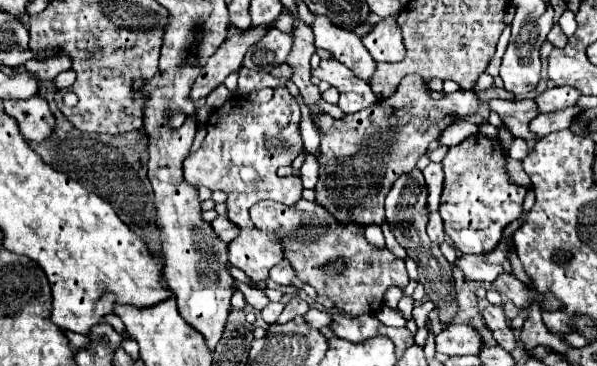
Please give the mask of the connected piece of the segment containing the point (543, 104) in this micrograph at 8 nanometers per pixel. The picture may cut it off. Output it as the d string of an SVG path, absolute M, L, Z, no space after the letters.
M553 87L539 93L533 101L537 103L539 113L553 113L575 105L577 99L579 99L579 91L575 91L573 87Z

